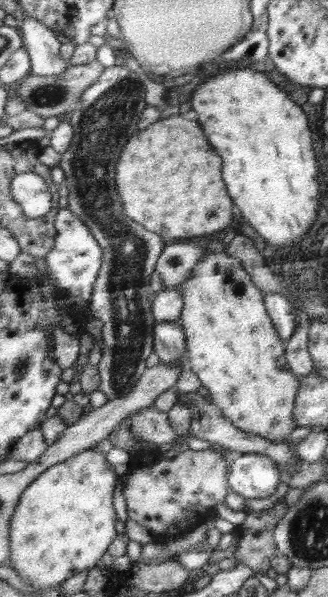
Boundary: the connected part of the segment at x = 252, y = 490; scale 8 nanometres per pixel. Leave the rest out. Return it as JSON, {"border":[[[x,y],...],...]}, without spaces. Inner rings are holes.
{"border":[[[258,453],[237,454],[229,478],[232,491],[244,498],[273,496],[282,483],[281,472],[274,461]]]}

